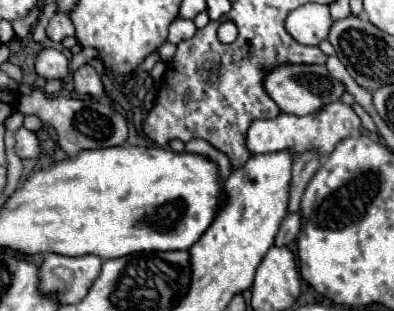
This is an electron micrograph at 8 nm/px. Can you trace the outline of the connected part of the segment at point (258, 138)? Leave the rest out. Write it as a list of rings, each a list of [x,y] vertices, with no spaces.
[[[332,102],[330,106],[322,106],[322,110],[308,116],[292,116],[280,112],[274,120],[254,120],[248,128],[246,146],[252,154],[278,150],[292,150],[294,154],[302,154],[304,150],[316,150],[320,154],[330,154],[340,140],[358,134],[360,128],[360,118],[350,106],[346,106],[344,102]]]

